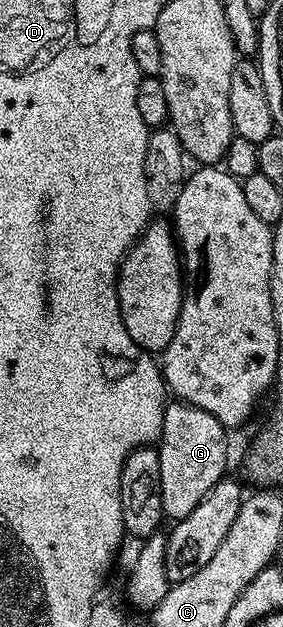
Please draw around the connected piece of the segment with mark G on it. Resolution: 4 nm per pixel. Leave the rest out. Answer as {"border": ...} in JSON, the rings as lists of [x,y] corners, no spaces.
{"border":[[[168,401],[163,409],[163,427],[157,443],[161,464],[161,504],[168,519],[189,516],[207,493],[228,473],[228,431],[209,412],[187,402]]]}

